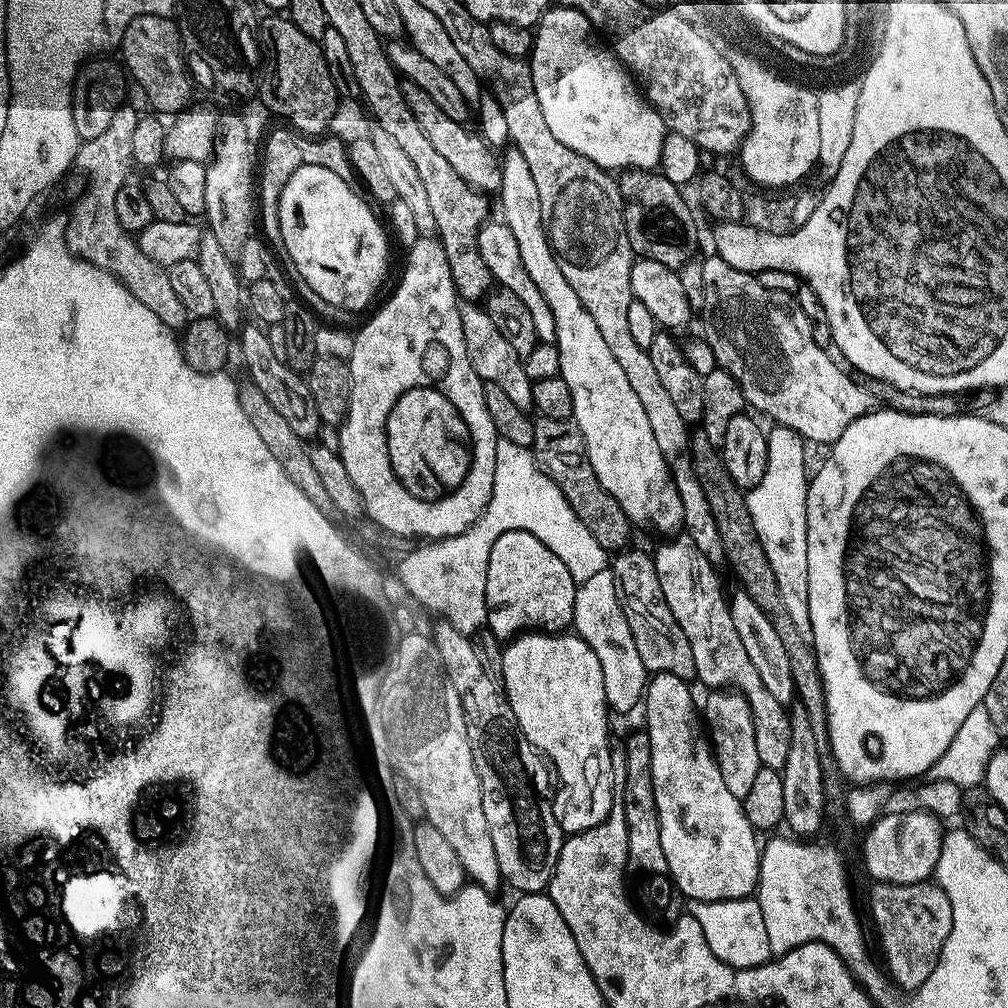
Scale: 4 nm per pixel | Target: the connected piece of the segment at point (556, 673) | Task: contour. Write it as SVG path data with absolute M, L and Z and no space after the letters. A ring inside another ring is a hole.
M529 630L507 641L503 645L501 656L504 675L502 691L508 698L508 705L514 710L514 718L518 718L518 726L528 743L543 753L547 763L554 769L555 779L557 776L564 787L557 792L555 789L552 800L558 826L566 834L585 832L598 826L610 814L612 787L617 779L612 773L614 766L610 762L610 709L598 654L594 654L594 650L590 650L588 643L578 635Z

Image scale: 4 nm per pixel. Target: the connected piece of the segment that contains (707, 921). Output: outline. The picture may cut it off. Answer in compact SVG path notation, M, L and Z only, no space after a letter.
M744 897L742 900L688 900L686 910L702 926L703 936L710 950L714 951L720 961L732 968L756 968L771 959L772 950L757 899Z

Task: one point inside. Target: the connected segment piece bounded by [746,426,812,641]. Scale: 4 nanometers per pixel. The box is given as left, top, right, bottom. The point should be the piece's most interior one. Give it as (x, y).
(777, 503)

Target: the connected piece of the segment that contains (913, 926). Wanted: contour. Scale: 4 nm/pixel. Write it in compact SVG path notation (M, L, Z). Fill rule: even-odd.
M935 882L923 884L885 884L871 885L868 908L880 935L880 948L888 959L887 973L897 988L915 990L933 976L934 966L940 961L942 946L952 929L952 907L943 888Z

